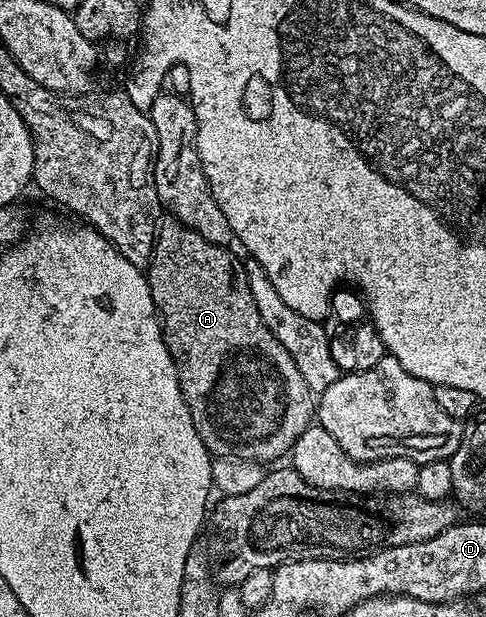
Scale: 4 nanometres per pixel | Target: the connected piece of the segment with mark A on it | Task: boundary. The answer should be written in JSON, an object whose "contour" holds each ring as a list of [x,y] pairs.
{"contour":[[[166,218],[159,223],[158,233],[154,236],[154,249],[150,259],[148,269],[148,279],[154,305],[158,308],[158,315],[162,321],[162,340],[168,346],[168,354],[172,354],[172,362],[178,371],[178,381],[184,402],[188,406],[188,414],[192,414],[192,426],[196,426],[196,434],[204,442],[204,446],[214,456],[240,456],[249,460],[267,462],[274,460],[277,456],[285,457],[289,453],[290,447],[300,438],[300,434],[305,428],[311,427],[312,417],[316,412],[316,400],[312,395],[308,382],[300,375],[300,370],[296,370],[296,362],[292,362],[292,356],[280,342],[264,326],[264,318],[260,318],[260,310],[256,310],[256,302],[252,299],[252,286],[248,286],[248,274],[243,257],[237,256],[225,244],[213,244],[208,242],[208,238],[200,238],[188,226],[184,226],[178,220]]]}

